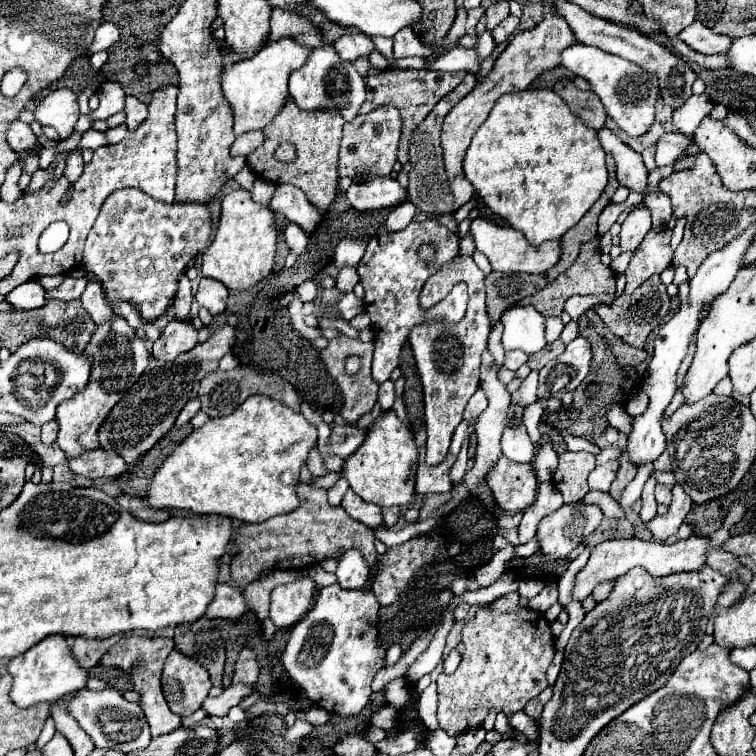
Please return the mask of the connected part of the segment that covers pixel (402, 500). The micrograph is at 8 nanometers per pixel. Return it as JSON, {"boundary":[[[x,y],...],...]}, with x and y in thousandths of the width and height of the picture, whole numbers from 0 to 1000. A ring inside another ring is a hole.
{"boundary":[[[515,542],[509,550],[499,553],[491,561],[478,595],[456,606],[454,627],[462,635],[464,648],[475,653],[483,664],[493,664],[499,669],[538,669],[546,667],[546,661],[552,659],[546,632],[552,608],[554,595],[549,590],[544,569],[525,553],[520,542]]]}

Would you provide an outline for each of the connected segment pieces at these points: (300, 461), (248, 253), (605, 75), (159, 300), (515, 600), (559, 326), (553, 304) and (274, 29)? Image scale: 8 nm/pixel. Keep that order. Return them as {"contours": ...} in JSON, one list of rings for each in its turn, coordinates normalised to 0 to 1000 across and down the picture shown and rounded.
{"contours":[[[[329,524],[308,548],[279,553],[263,569],[255,569],[231,598],[205,624],[194,664],[200,672],[237,672],[255,680],[295,680],[327,693],[343,693],[361,683],[380,680],[396,669],[393,643],[398,616],[409,608],[409,598],[417,590],[419,566],[382,537],[351,526]]],[[[311,251],[295,262],[292,291],[279,325],[269,336],[266,362],[295,373],[303,384],[327,384],[356,365],[364,347],[366,302],[356,272],[345,272],[329,262],[327,251]]],[[[761,58],[742,69],[742,85],[755,93],[761,101],[774,103],[782,111],[782,119],[792,127],[792,132],[800,140],[800,148],[811,161],[832,177],[835,183],[845,183],[858,175],[864,159],[866,159],[866,135],[872,130],[872,114],[869,114],[869,98],[858,98],[848,87],[811,74],[806,69],[790,66],[784,61]]],[[[163,249],[149,254],[120,302],[112,317],[110,333],[110,354],[120,360],[139,381],[139,389],[147,399],[163,397],[181,405],[189,423],[205,423],[221,413],[231,389],[234,389],[234,370],[242,362],[245,352],[266,336],[276,325],[279,315],[279,280],[274,270],[263,267],[210,267],[197,262],[192,254],[181,249]]],[[[673,783],[634,804],[628,817],[615,823],[610,836],[615,854],[610,878],[599,892],[581,892],[578,897],[578,955],[594,974],[639,963],[649,937],[679,947],[724,910],[721,889],[731,873],[734,847],[718,812],[687,802],[687,794],[689,788],[684,783]]],[[[724,421],[724,434],[721,434],[721,442],[724,442],[724,450],[731,452],[734,447],[739,447],[745,439],[745,426],[742,421]]],[[[790,317],[776,320],[769,328],[769,336],[761,344],[761,349],[750,360],[739,362],[739,368],[734,373],[729,373],[726,378],[721,378],[708,392],[700,392],[700,394],[689,397],[687,402],[702,402],[718,418],[742,418],[747,397],[755,394],[755,392],[761,392],[761,389],[769,389],[769,392],[811,392],[813,389],[813,362],[811,362],[808,354],[803,354],[803,352],[798,352],[792,347],[792,323],[790,323]]],[[[364,11],[358,21],[358,42],[356,42],[356,56],[369,53],[372,48],[385,48],[393,50],[393,56],[401,56],[403,61],[422,63],[427,58],[425,40],[403,21],[393,21],[385,13]]]]}

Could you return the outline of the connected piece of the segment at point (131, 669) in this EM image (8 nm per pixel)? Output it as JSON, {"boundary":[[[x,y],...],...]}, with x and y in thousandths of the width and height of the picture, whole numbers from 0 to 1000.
{"boundary":[[[163,841],[152,854],[144,857],[144,862],[134,870],[134,878],[142,884],[160,884],[173,892],[176,913],[184,915],[184,934],[189,937],[189,944],[200,960],[200,974],[213,974],[221,968],[229,968],[239,960],[239,947],[229,944],[221,934],[221,926],[213,913],[213,886],[216,876],[229,860],[226,844],[192,844],[192,841]]]}

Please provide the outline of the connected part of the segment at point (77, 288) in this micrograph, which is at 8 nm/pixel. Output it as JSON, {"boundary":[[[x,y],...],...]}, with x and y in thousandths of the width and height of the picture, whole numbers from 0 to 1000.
{"boundary":[[[89,365],[78,381],[62,386],[60,392],[62,394],[81,394],[81,397],[99,397],[99,394],[104,394],[110,389],[112,376],[115,376],[112,368],[94,368],[94,365]]]}

